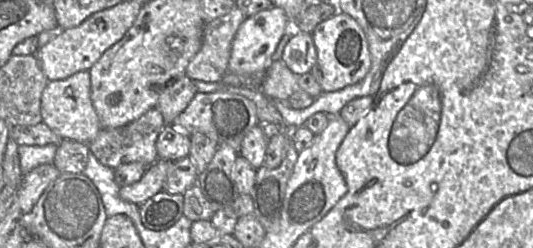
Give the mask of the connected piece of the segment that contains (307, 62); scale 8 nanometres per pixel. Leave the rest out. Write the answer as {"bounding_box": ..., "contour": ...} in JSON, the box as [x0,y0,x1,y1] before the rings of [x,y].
{"bounding_box":[281,32,317,75],"contour":[[[294,32],[283,49],[281,60],[295,75],[309,73],[317,61],[312,35]]]}

